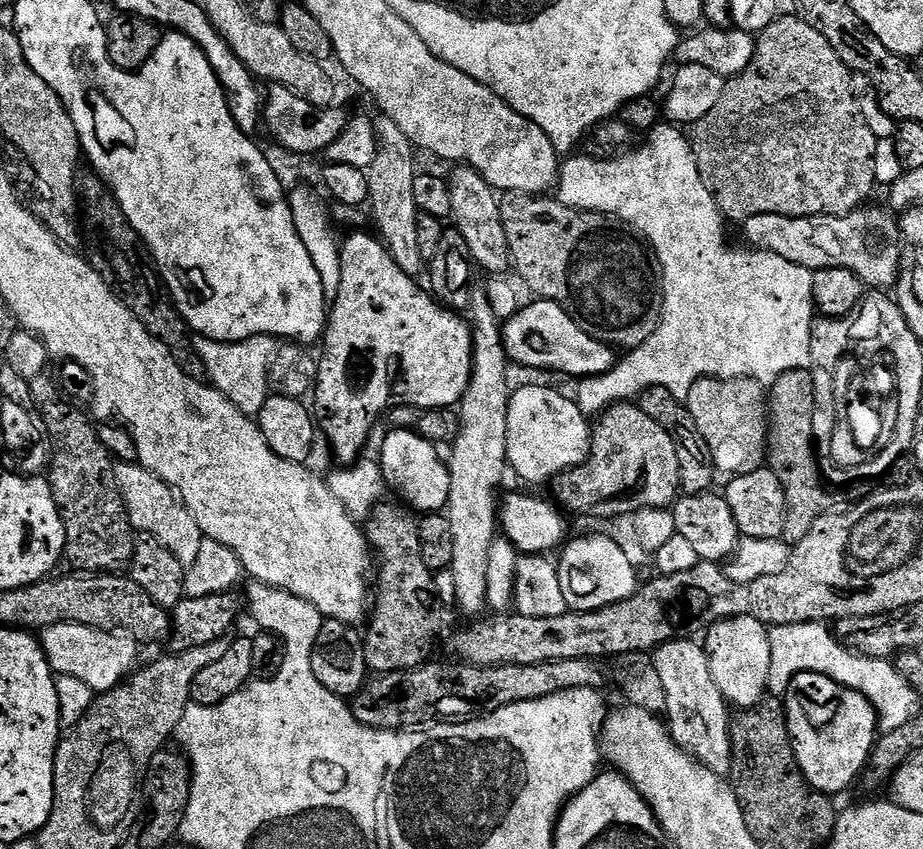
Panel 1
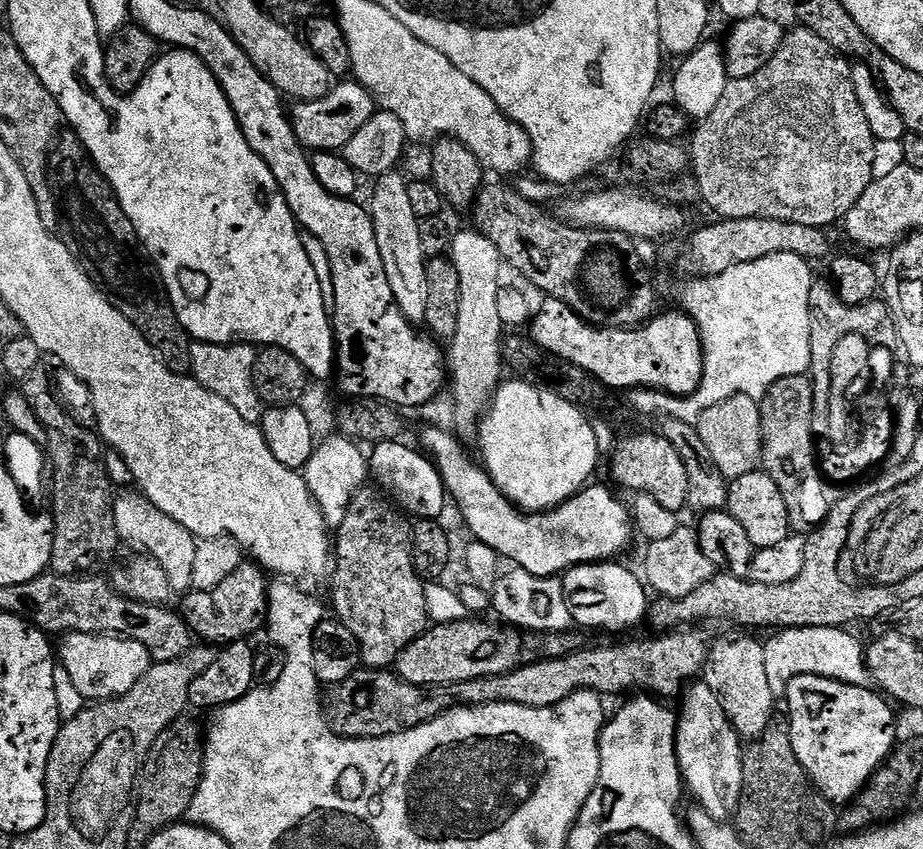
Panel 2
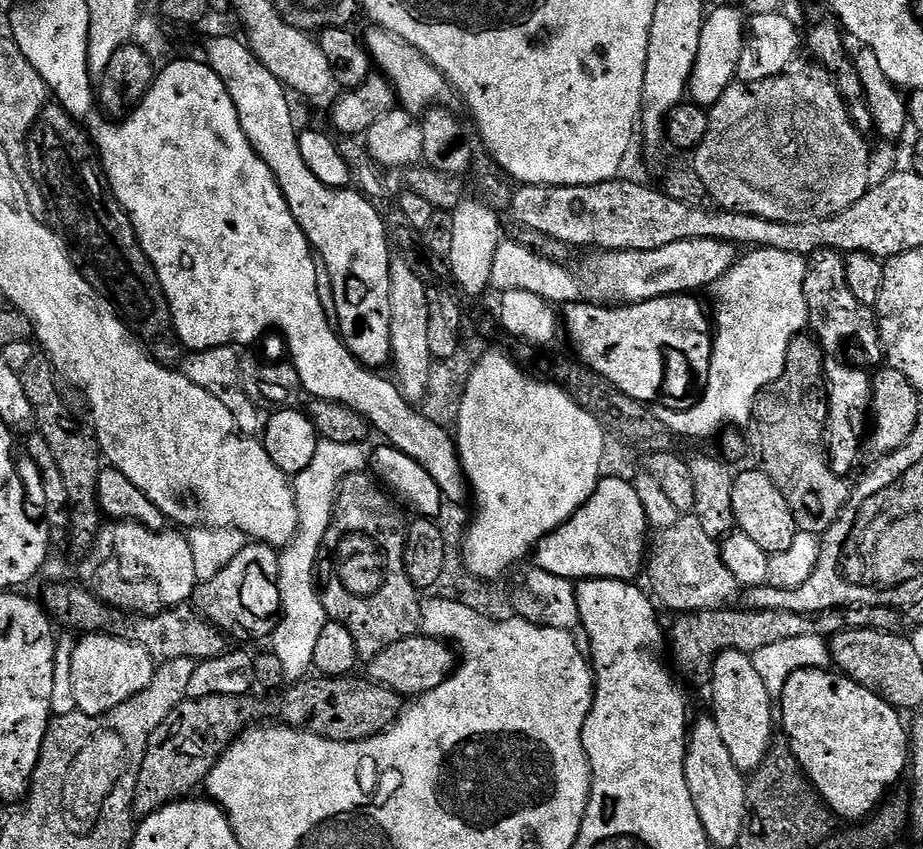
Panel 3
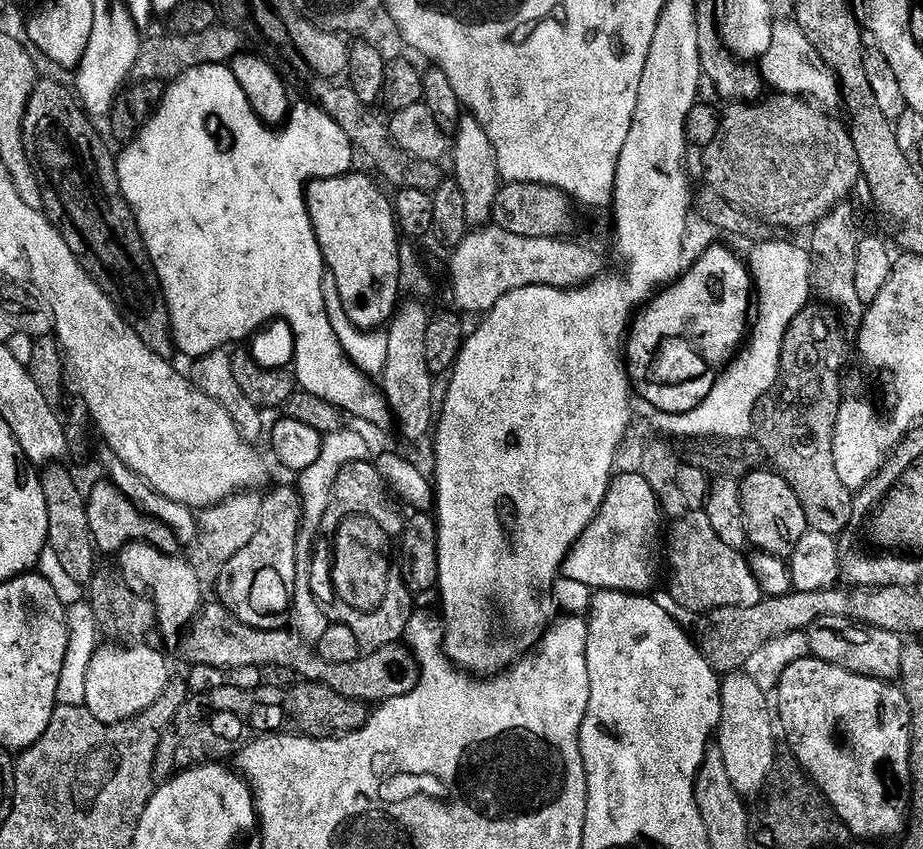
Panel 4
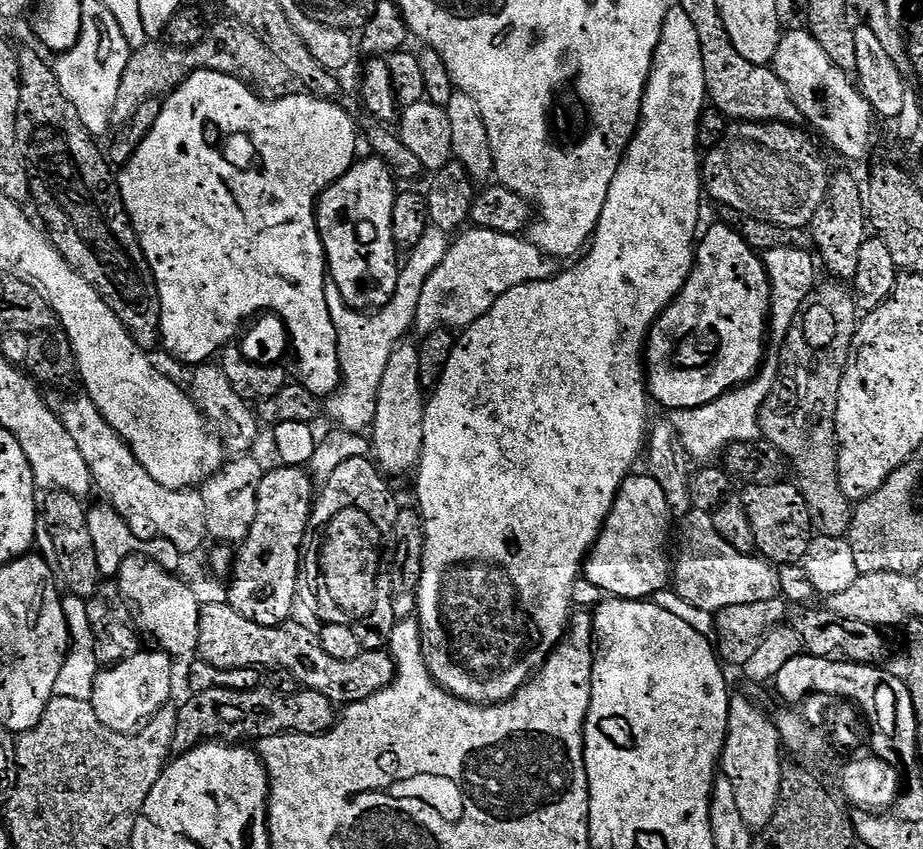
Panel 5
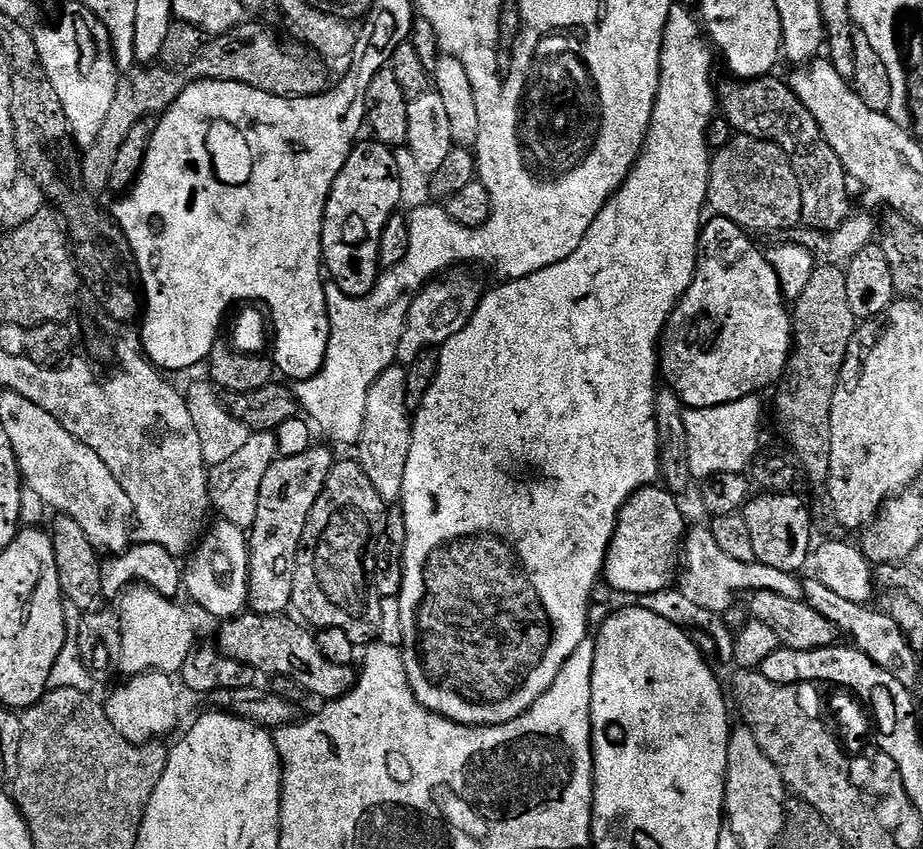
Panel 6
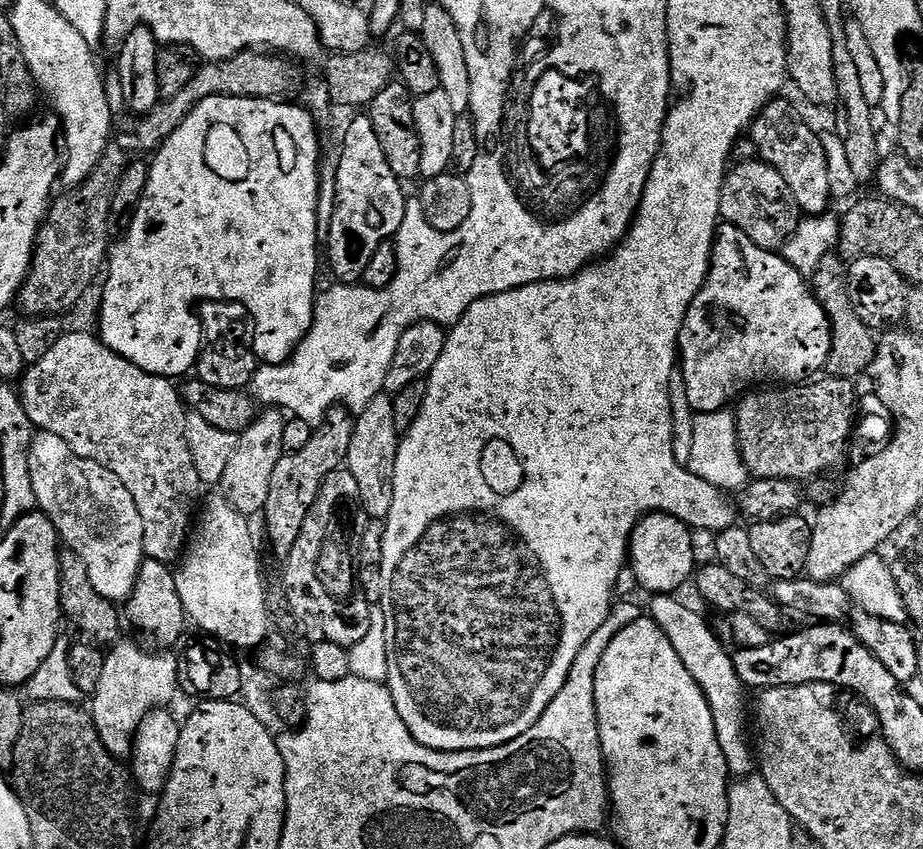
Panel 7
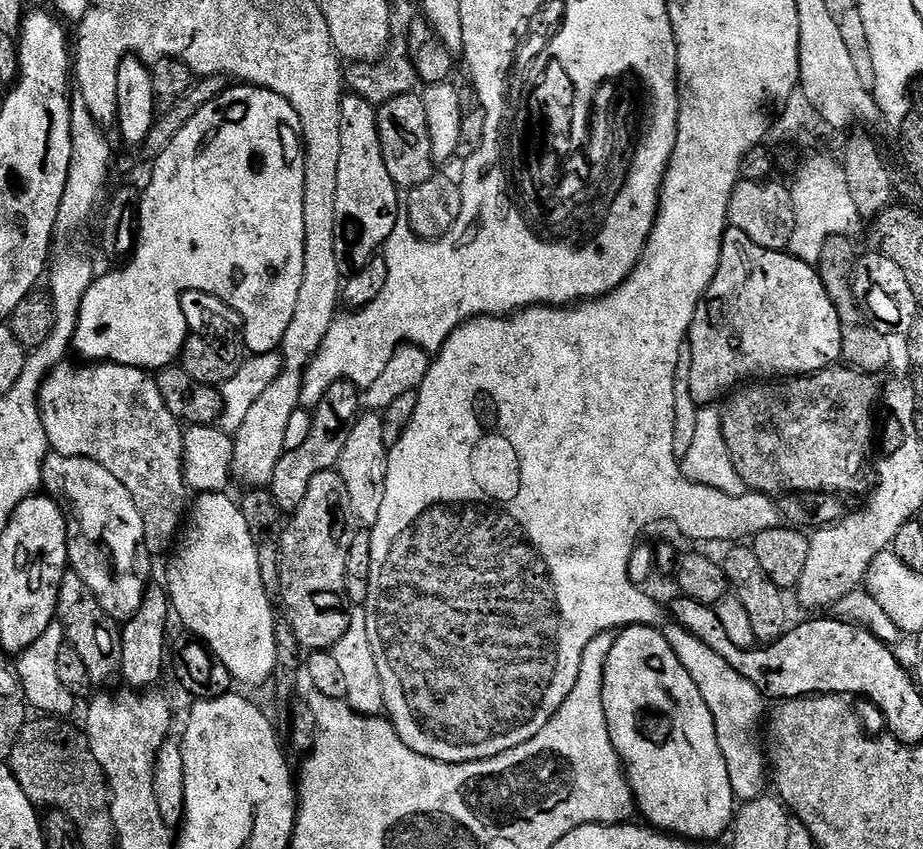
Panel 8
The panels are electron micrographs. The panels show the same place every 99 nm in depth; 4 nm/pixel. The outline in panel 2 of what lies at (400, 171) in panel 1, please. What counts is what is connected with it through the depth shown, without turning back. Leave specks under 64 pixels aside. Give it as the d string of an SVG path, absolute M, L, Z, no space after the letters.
M393 170L375 181L370 215L374 226L374 238L378 238L378 251L382 254L382 266L394 294L398 310L410 323L423 325L427 310L426 247L419 241L420 217L414 214L408 193L409 181Z

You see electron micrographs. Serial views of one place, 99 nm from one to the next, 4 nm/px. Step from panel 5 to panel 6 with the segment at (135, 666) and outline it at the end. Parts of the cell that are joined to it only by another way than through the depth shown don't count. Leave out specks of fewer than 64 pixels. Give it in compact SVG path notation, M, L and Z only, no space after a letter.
M144 672L140 676L125 679L124 685L109 698L106 703L106 713L108 720L114 726L114 730L126 742L137 746L148 746L159 736L168 736L176 728L176 723L180 720L180 708L176 705L176 688L172 685L173 677L163 672Z

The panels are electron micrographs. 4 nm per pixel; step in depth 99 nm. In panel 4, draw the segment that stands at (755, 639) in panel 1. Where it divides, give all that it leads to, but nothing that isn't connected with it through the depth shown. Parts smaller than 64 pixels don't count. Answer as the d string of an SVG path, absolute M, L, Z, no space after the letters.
M743 671L723 677L720 686L722 714L718 729L718 747L722 762L726 762L726 774L730 774L734 790L744 798L755 797L763 788L778 755L778 728L774 723L773 709L772 712L768 709L768 700L765 692L758 690L754 678L750 678Z

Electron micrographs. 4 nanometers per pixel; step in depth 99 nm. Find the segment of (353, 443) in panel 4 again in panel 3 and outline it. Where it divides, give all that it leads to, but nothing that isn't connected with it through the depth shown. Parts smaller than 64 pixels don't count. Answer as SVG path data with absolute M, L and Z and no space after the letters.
M320 439L318 450L314 450L314 459L310 462L310 466L306 466L306 470L302 470L294 478L294 491L300 526L296 529L296 537L293 538L291 544L280 552L280 611L282 615L279 617L275 632L270 637L271 647L278 654L278 658L282 658L284 674L288 678L300 678L307 673L304 671L309 671L310 642L316 640L318 634L322 634L326 623L324 607L320 601L320 592L316 588L318 579L316 562L332 525L332 515L336 509L336 494L340 491L341 482L350 474L363 472L369 467L369 453L367 451L364 453L362 449L364 448L360 444L346 445L345 443Z

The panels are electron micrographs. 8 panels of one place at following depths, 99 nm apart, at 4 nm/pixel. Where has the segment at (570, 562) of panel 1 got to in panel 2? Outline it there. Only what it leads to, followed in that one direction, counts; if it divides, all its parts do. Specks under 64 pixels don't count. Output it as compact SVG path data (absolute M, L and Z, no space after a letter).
M620 562L579 564L563 573L566 606L573 621L588 628L605 628L608 632L624 632L645 623L650 612L650 599L644 593L641 577L623 568Z

